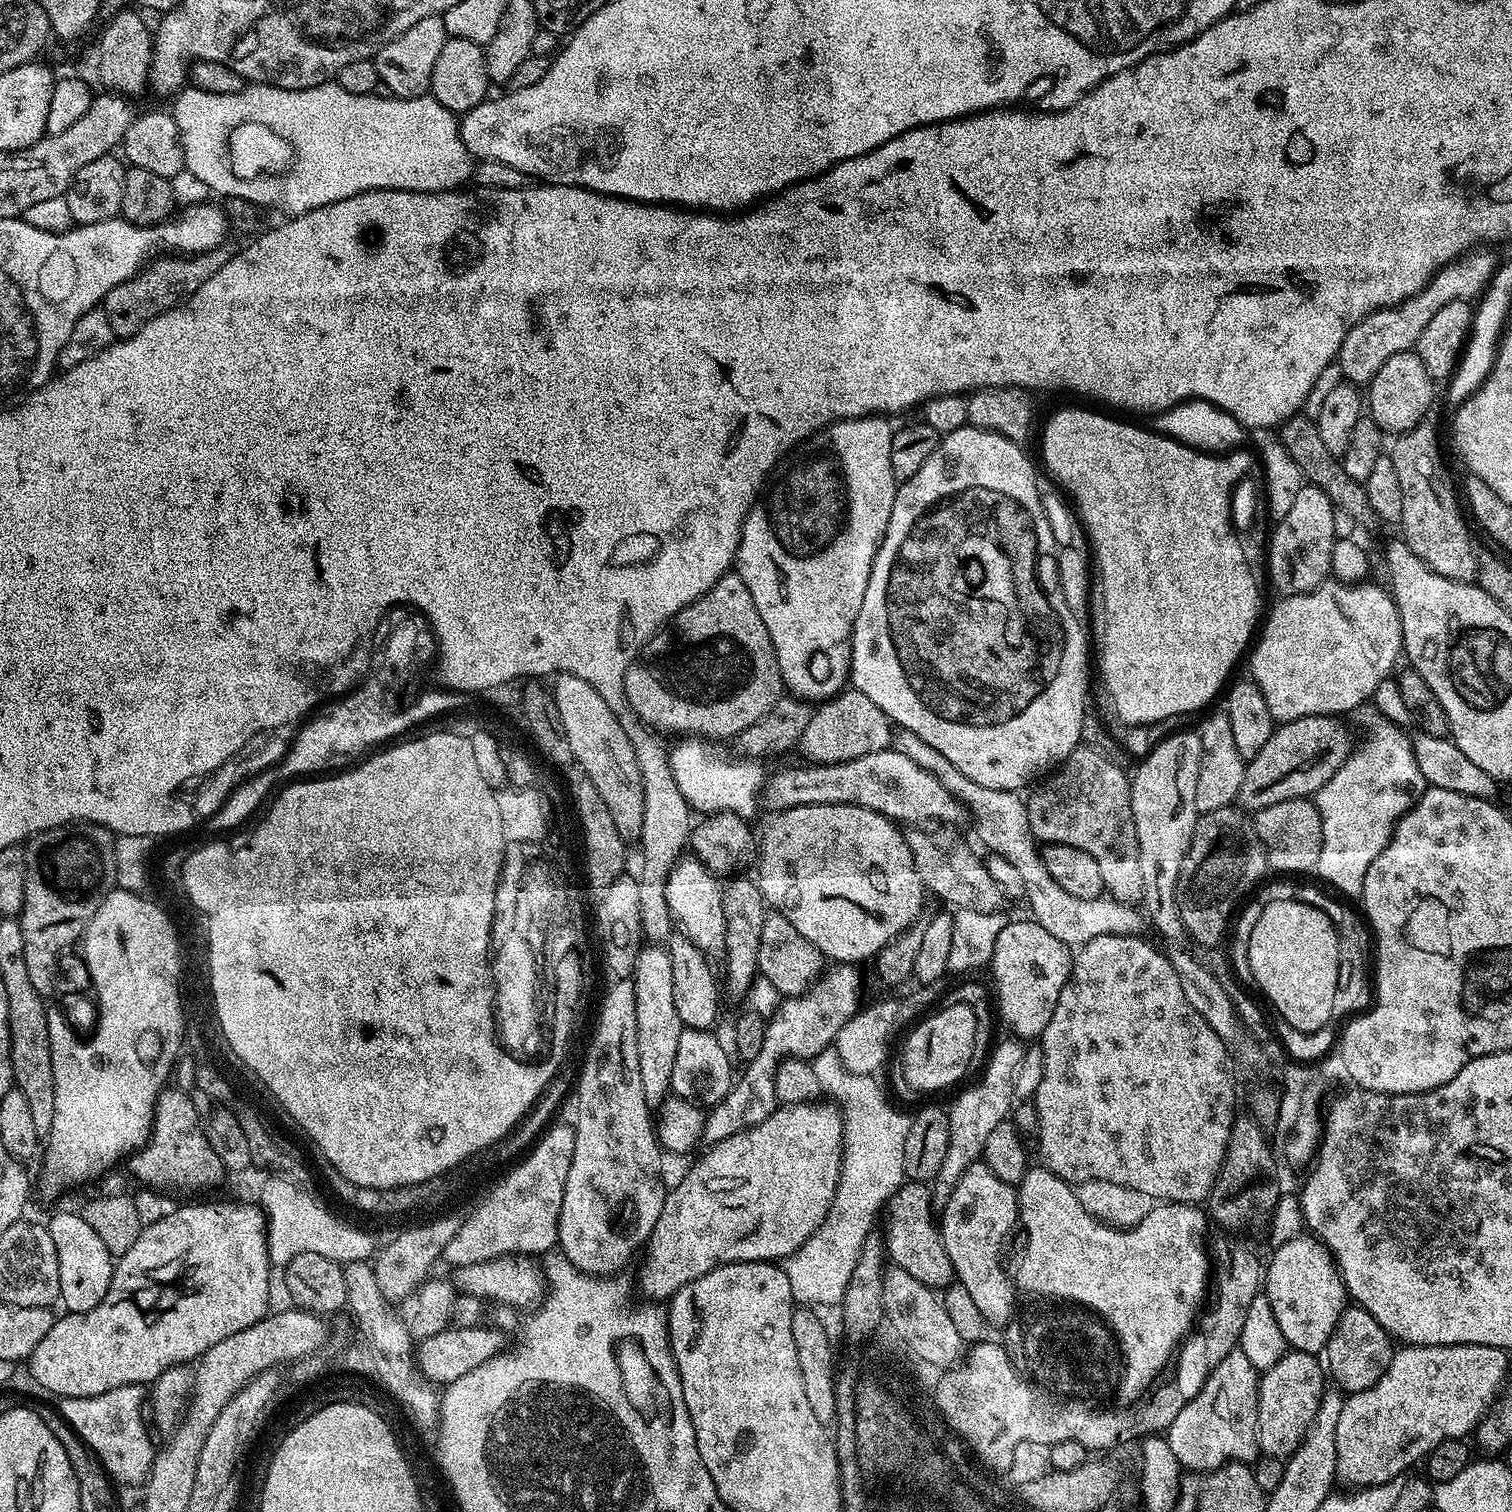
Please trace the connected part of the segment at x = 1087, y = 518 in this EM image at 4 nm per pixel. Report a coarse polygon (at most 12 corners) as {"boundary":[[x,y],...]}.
{"boundary":[[1044,424],[1127,724],[1196,714],[1262,620],[1254,456]]}

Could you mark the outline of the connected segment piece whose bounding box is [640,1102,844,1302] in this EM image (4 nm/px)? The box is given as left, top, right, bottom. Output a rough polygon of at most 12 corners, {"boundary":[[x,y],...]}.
{"boundary":[[835,1103],[785,1104],[667,1189],[640,1264],[668,1302],[822,1226]]}

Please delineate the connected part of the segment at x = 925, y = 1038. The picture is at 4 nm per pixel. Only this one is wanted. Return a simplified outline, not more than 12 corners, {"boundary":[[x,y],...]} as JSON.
{"boundary":[[974,1010],[925,1015],[904,1044],[904,1080],[940,1092],[973,1067]]}

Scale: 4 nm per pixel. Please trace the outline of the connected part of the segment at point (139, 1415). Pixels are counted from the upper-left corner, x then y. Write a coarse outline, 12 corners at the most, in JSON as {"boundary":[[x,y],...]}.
{"boundary":[[141,1385],[58,1411],[113,1481],[143,1485],[152,1445]]}

